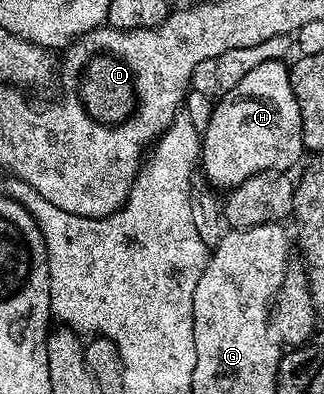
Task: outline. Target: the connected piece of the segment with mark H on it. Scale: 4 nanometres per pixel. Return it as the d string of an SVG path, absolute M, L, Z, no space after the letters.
M283 59L261 61L242 81L237 81L218 100L219 104L207 119L207 128L201 131L201 171L208 183L215 189L234 189L243 186L247 179L262 171L290 172L290 167L305 155L301 137L301 109L297 109L297 97L293 97L291 72Z

